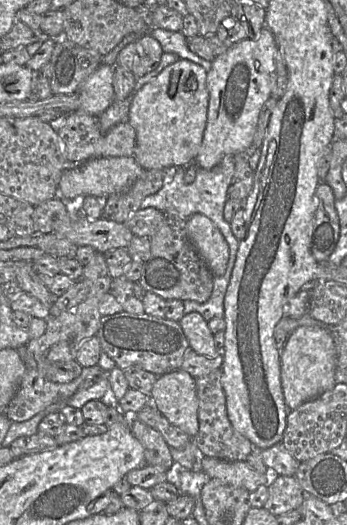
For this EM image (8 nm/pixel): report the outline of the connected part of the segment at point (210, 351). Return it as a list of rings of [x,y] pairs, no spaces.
[[[199,313],[185,314],[179,324],[188,340],[189,347],[194,352],[206,357],[215,357],[218,354],[213,333],[207,321]]]

